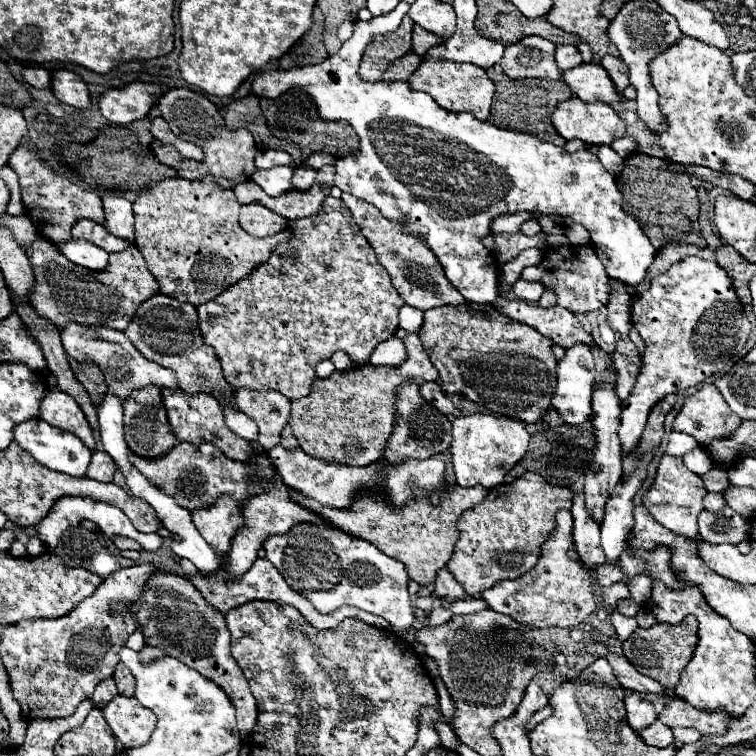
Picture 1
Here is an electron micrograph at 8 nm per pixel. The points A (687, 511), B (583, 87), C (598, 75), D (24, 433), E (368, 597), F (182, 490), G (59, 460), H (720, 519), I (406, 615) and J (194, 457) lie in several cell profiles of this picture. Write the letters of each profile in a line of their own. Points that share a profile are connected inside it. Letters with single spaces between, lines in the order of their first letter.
A
B C
D G
E I
F J
H

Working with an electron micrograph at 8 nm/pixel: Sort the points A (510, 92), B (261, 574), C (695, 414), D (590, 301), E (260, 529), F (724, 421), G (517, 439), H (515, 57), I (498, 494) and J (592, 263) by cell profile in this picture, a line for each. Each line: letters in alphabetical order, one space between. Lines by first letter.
A
B
C F
D J
E
G
H
I

